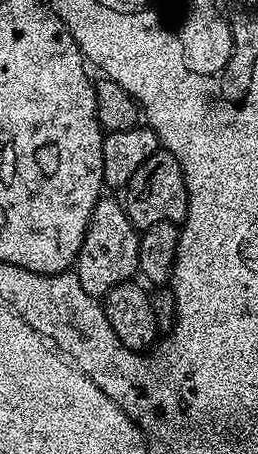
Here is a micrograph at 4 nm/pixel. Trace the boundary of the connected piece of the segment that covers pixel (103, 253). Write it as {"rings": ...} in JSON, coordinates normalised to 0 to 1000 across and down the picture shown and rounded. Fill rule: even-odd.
{"rings":[[[391,436],[353,469],[353,487],[337,496],[337,513],[322,522],[322,540],[306,548],[291,581],[291,604],[306,610],[306,628],[322,628],[322,645],[337,645],[357,659],[388,661],[430,637],[446,637],[446,628],[504,621],[535,604],[543,529],[535,502],[519,500],[492,478],[473,441]]]}

